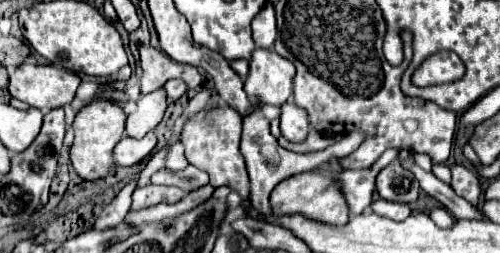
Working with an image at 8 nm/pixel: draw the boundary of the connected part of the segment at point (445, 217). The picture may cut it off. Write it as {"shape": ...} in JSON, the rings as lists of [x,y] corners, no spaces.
{"shape":[[[444,207],[432,209],[432,211],[430,211],[430,217],[432,217],[432,221],[434,221],[438,227],[444,227],[444,229],[454,223],[454,217],[452,217]]]}

